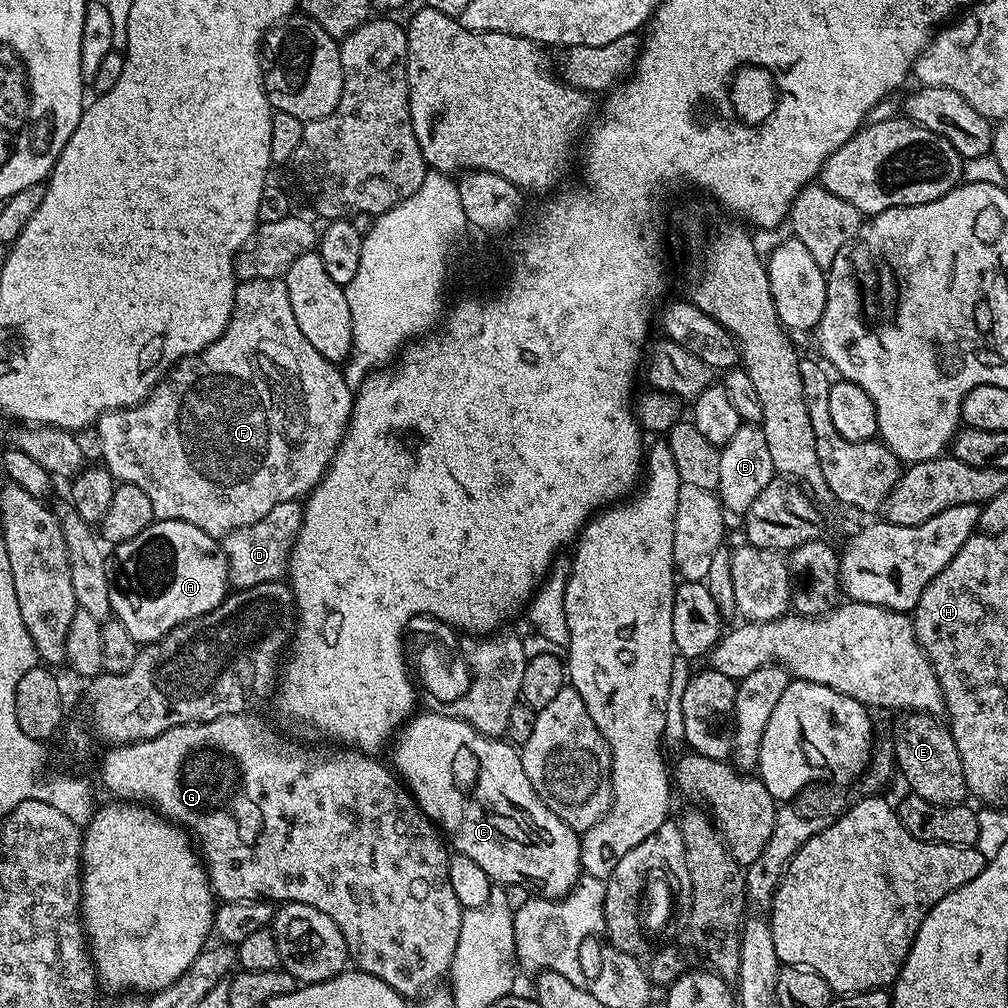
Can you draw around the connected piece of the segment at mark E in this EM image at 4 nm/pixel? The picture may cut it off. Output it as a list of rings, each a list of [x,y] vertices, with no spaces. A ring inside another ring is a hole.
[[[905,712],[899,717],[896,724],[896,733],[892,736],[891,749],[894,751],[894,764],[904,775],[908,783],[907,791],[911,795],[922,798],[931,804],[946,806],[947,804],[963,804],[969,799],[970,793],[966,786],[966,774],[962,770],[962,758],[958,754],[958,746],[954,742],[951,731],[939,724],[935,715],[927,712]]]

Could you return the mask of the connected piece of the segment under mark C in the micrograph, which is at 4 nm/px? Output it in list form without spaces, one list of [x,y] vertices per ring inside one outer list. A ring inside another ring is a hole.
[[[427,710],[421,712],[421,716],[419,714],[413,715],[399,729],[398,735],[394,740],[394,745],[396,744],[395,771],[398,773],[399,779],[406,785],[408,791],[411,792],[412,797],[415,798],[416,805],[428,815],[428,819],[433,824],[438,826],[439,831],[446,837],[447,843],[453,849],[456,847],[455,851],[459,855],[478,862],[478,866],[482,870],[486,870],[489,880],[499,882],[501,885],[520,883],[541,897],[557,898],[567,895],[582,875],[580,866],[580,836],[570,826],[566,826],[566,822],[562,822],[562,818],[558,818],[558,814],[554,814],[554,810],[550,810],[544,805],[542,798],[538,798],[534,786],[530,786],[530,778],[526,778],[526,770],[522,770],[519,751],[507,739],[483,736],[478,730],[474,730],[474,726],[466,723],[465,720],[450,718],[449,716],[443,716],[437,712]]]

